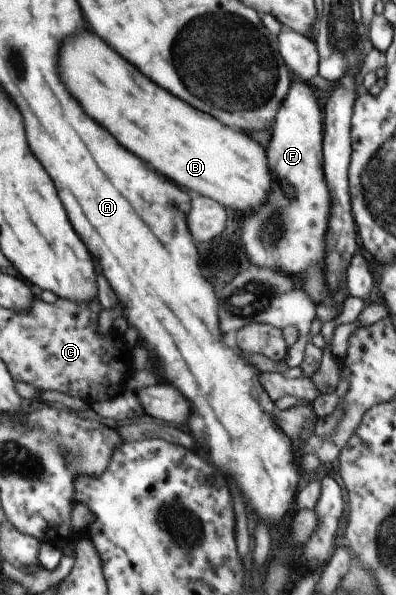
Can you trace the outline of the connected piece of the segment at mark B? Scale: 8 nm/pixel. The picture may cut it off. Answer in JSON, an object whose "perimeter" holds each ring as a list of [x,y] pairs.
{"perimeter":[[[84,33],[84,37],[72,37],[64,45],[60,73],[64,73],[68,89],[80,97],[80,105],[104,129],[112,129],[136,157],[148,161],[152,169],[166,173],[176,185],[212,197],[212,201],[236,213],[250,213],[268,199],[272,176],[263,146],[241,130],[218,123],[210,115],[156,87],[96,35]]]}

